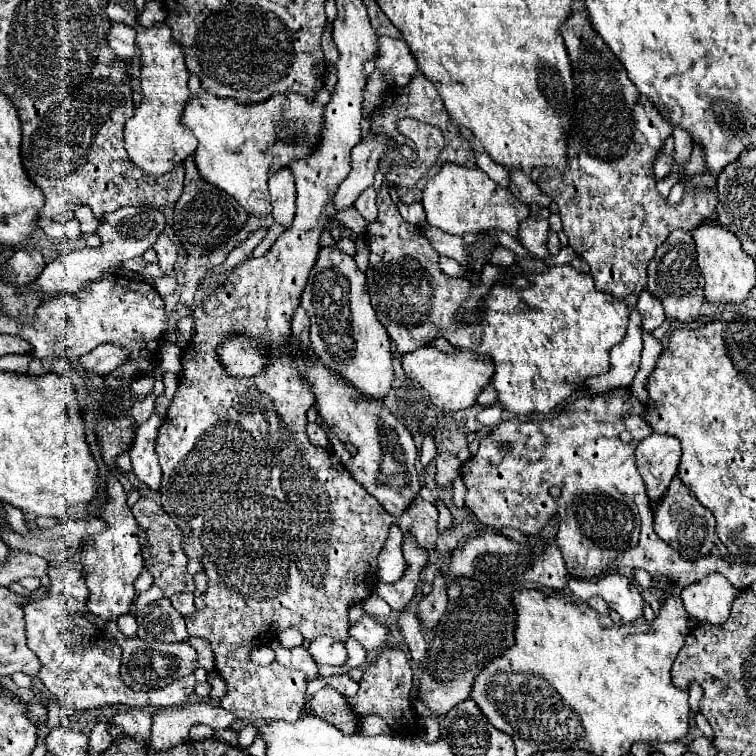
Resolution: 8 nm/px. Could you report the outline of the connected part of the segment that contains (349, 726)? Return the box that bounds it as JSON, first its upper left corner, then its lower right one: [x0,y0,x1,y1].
[310,686,358,734]

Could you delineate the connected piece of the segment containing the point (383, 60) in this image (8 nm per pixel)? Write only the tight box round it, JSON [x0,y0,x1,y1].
[374,36,418,86]

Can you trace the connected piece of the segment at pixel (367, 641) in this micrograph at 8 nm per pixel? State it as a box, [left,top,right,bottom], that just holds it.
[348,614,390,650]

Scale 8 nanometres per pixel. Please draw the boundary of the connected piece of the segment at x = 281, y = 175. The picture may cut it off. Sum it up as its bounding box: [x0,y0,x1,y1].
[268,168,296,226]

